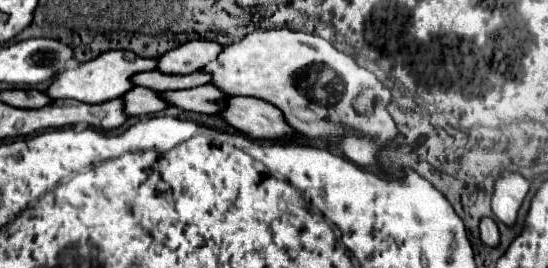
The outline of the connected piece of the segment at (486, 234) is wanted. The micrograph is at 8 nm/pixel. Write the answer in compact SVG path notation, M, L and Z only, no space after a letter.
M482 218L480 220L480 238L486 246L490 248L498 248L500 244L500 232L498 232L498 226L492 218Z

